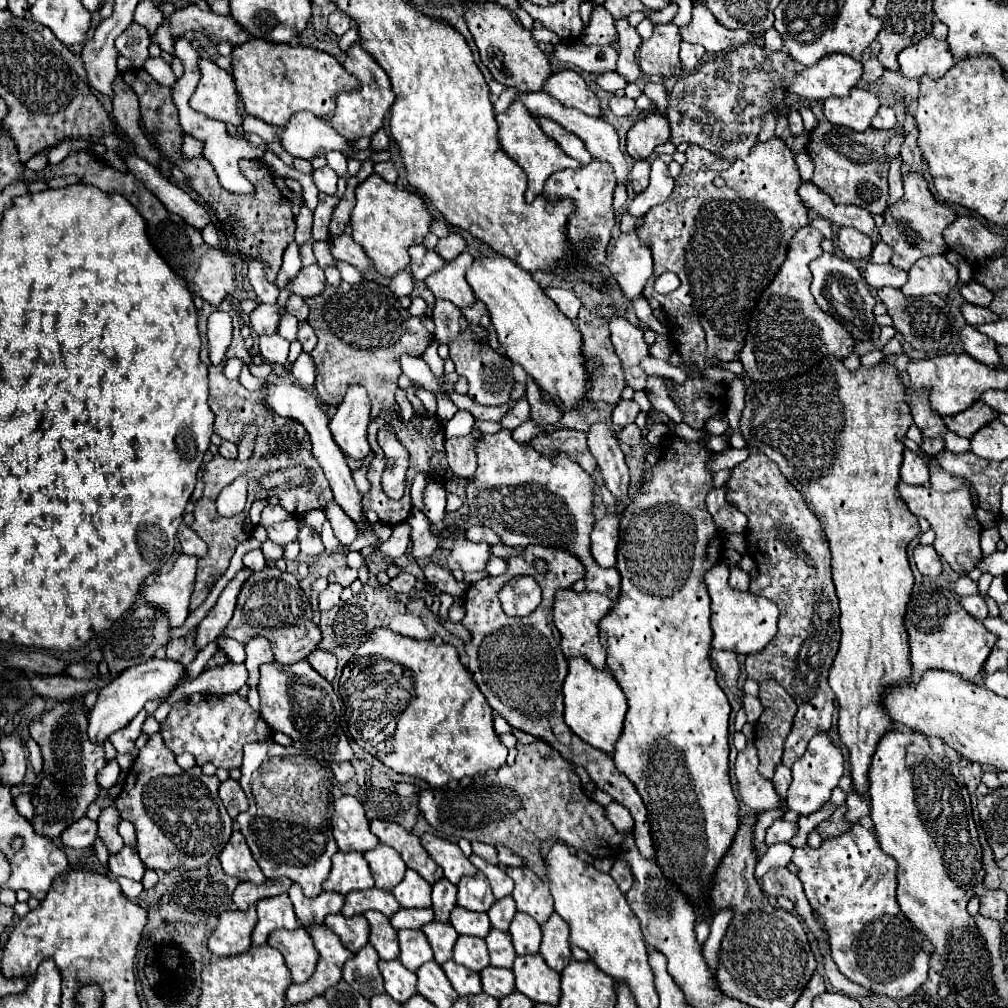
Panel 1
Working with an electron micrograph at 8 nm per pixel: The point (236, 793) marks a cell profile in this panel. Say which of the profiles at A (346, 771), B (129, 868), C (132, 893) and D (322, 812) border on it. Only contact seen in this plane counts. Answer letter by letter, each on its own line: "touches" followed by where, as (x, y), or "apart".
A: apart
B: apart
C: apart
D: touches (245, 796)

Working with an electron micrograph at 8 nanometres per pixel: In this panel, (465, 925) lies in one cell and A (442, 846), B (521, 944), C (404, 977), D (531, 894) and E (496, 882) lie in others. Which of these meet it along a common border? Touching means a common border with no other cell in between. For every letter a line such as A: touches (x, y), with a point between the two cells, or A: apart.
A: apart
B: apart
C: apart
D: apart
E: apart

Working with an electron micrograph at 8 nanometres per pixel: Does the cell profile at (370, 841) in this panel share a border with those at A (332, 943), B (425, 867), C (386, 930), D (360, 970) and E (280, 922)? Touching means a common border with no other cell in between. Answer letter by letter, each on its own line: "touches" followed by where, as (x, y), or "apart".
A: apart
B: touches (373, 832)
C: apart
D: apart
E: apart

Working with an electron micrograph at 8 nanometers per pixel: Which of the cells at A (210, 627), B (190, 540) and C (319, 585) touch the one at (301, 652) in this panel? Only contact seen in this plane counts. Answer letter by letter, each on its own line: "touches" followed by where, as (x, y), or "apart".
A: touches (235, 604)
B: apart
C: touches (312, 612)

